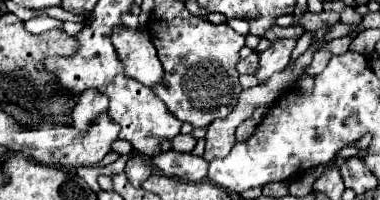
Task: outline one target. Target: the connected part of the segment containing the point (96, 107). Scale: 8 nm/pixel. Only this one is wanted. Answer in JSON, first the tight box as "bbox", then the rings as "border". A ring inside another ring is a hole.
{"bbox":[73,90,109,130],"border":[[[87,90],[79,96],[77,106],[73,108],[73,126],[79,130],[87,130],[89,122],[99,114],[109,108],[109,100],[105,94],[99,90]]]}

